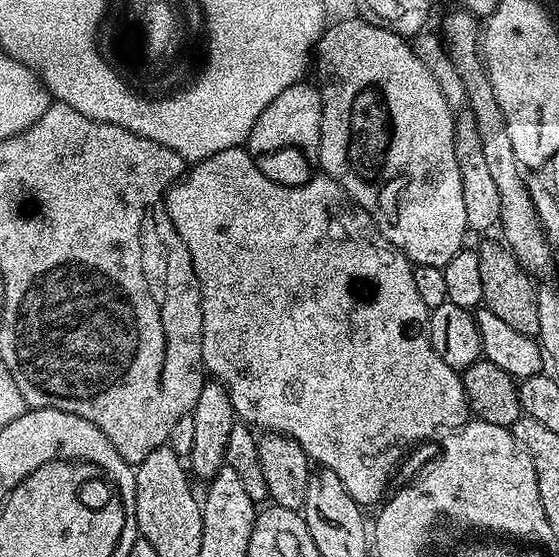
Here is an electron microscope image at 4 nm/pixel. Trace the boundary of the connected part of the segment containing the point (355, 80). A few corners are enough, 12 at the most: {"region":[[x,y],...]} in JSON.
{"region":[[329,23],[319,167],[413,265],[469,235],[411,43]]}

